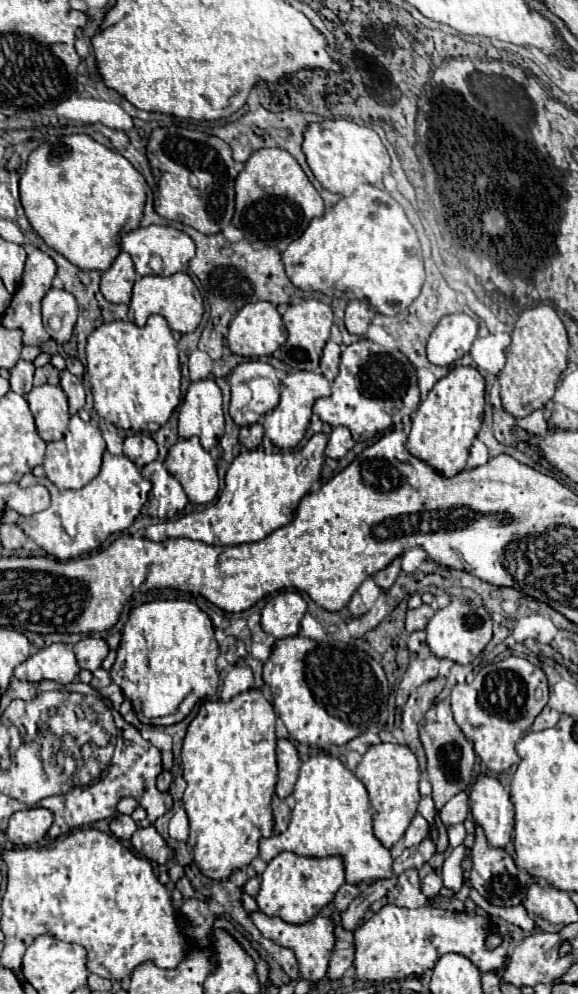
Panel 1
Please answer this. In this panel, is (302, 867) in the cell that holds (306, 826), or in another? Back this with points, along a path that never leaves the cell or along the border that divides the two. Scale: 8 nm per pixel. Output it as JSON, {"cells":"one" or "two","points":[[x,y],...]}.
{"cells":"two","points":[[267,862],[273,860],[281,852],[286,851],[293,852],[297,856],[309,858],[338,856],[341,857],[344,864],[346,883]]}

